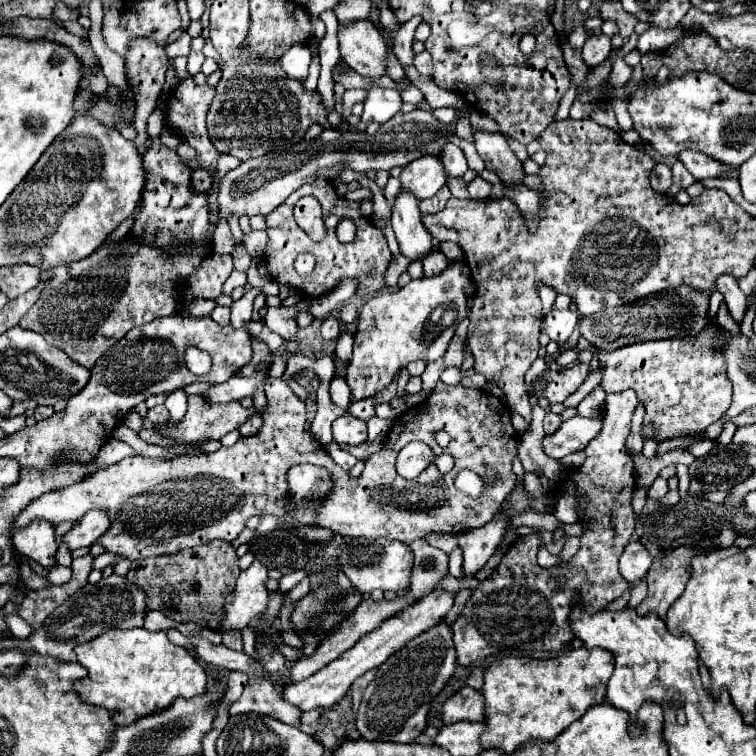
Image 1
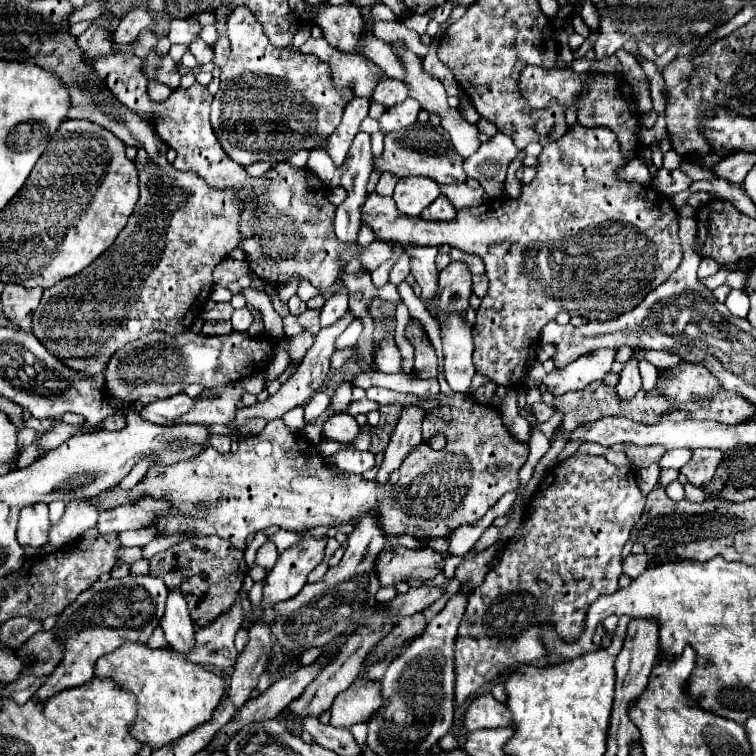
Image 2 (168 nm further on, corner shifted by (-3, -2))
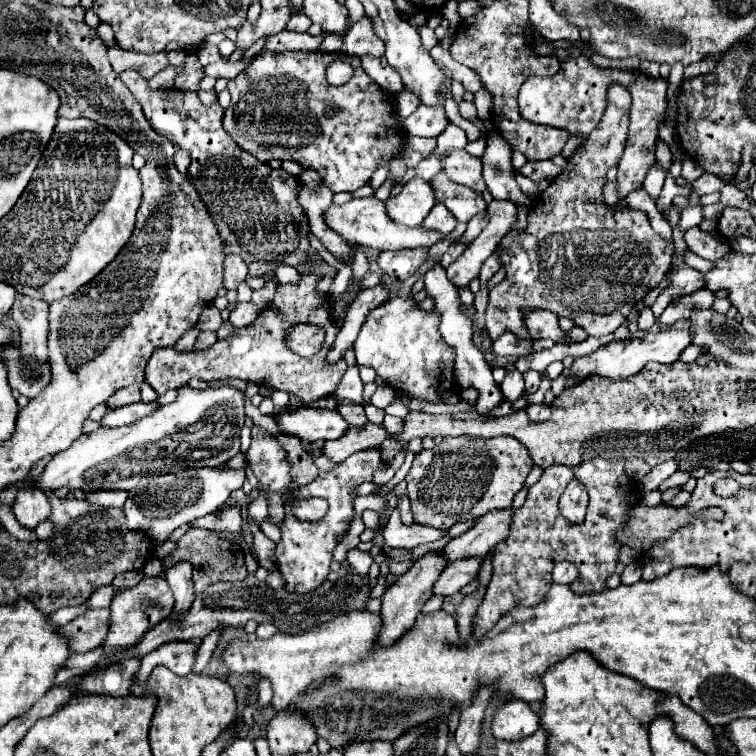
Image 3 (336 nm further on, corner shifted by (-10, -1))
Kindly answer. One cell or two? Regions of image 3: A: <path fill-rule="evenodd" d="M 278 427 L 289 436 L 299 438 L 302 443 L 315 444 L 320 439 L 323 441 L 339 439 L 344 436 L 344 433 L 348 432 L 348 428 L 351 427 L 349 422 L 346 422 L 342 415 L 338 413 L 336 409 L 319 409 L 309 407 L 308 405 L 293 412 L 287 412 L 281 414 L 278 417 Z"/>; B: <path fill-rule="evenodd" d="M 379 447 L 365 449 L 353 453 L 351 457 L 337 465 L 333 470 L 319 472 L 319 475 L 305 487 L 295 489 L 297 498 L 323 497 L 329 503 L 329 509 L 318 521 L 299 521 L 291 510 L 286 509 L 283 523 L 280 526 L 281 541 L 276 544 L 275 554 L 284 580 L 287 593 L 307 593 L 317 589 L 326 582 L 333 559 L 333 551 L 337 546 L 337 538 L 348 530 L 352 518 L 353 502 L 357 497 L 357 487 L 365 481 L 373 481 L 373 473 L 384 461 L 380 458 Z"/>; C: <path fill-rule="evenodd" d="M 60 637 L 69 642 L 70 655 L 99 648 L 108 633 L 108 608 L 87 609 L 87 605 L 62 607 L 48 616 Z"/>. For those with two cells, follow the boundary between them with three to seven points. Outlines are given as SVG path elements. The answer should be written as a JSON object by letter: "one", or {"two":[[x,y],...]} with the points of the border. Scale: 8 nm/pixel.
{"A":"one","B":"one","C":{"two":[[87,609],[72,619],[57,628]]}}

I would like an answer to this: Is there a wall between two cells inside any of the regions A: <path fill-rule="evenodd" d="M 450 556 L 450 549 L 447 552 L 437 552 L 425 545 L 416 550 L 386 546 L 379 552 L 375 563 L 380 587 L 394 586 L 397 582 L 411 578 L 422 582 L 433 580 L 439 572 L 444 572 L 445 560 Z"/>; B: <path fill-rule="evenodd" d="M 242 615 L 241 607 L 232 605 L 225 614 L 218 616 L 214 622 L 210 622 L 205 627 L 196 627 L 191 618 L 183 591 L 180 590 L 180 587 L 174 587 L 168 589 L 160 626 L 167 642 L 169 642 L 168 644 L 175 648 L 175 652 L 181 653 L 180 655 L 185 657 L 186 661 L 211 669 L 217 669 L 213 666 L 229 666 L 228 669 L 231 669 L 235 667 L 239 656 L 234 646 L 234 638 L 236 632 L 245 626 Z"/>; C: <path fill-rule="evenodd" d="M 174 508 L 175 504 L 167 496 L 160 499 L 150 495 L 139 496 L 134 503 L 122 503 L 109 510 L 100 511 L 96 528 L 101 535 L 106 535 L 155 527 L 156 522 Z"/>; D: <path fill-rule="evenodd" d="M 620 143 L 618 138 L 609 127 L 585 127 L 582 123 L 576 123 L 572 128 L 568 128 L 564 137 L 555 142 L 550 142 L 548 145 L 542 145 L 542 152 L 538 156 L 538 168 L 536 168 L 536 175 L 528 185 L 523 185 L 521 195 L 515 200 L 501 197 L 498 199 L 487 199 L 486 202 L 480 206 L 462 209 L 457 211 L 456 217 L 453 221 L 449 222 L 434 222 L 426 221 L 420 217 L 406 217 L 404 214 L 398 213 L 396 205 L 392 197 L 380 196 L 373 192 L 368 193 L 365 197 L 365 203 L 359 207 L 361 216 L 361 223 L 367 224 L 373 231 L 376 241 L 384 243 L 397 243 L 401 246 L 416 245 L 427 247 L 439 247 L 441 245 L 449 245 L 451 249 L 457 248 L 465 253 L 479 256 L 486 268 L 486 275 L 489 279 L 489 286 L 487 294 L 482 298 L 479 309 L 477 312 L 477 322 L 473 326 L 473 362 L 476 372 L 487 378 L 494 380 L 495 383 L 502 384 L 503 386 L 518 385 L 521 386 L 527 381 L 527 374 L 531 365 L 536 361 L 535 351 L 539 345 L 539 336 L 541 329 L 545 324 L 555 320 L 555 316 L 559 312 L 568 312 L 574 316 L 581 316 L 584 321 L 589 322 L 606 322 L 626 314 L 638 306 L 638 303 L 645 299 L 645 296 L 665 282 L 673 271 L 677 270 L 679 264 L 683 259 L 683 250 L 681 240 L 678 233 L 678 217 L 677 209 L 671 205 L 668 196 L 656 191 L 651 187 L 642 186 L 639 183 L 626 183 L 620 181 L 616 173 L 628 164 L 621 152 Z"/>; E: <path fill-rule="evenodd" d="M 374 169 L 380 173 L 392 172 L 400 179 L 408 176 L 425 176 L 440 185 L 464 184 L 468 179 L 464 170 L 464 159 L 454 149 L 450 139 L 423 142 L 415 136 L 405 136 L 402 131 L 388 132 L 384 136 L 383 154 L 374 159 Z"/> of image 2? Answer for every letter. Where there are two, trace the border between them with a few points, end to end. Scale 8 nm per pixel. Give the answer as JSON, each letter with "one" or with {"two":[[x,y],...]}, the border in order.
{"A":"one","B":{"two":[[198,627],[194,631],[193,644],[180,652]]},"C":"one","D":"one","E":"one"}

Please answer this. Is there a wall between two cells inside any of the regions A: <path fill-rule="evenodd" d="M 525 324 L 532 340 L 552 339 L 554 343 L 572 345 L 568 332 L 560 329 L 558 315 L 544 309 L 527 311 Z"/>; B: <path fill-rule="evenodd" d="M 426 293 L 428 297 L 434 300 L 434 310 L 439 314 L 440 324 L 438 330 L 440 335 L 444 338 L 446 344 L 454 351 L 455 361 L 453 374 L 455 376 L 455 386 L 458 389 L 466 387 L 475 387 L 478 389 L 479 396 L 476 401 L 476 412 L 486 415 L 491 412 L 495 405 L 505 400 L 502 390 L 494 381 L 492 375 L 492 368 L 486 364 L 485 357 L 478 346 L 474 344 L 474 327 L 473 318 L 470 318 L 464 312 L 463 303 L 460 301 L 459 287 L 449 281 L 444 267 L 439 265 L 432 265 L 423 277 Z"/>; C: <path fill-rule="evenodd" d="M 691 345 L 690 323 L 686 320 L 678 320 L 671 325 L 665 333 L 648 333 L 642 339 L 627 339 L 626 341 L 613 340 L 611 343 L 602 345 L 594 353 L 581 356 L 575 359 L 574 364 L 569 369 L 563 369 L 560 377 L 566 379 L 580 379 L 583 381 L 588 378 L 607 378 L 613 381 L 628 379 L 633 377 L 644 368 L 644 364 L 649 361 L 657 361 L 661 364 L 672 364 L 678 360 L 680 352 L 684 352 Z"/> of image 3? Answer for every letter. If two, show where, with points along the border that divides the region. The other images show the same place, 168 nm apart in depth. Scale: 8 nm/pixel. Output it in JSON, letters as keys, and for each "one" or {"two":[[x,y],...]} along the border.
{"A":"one","B":"one","C":"one"}

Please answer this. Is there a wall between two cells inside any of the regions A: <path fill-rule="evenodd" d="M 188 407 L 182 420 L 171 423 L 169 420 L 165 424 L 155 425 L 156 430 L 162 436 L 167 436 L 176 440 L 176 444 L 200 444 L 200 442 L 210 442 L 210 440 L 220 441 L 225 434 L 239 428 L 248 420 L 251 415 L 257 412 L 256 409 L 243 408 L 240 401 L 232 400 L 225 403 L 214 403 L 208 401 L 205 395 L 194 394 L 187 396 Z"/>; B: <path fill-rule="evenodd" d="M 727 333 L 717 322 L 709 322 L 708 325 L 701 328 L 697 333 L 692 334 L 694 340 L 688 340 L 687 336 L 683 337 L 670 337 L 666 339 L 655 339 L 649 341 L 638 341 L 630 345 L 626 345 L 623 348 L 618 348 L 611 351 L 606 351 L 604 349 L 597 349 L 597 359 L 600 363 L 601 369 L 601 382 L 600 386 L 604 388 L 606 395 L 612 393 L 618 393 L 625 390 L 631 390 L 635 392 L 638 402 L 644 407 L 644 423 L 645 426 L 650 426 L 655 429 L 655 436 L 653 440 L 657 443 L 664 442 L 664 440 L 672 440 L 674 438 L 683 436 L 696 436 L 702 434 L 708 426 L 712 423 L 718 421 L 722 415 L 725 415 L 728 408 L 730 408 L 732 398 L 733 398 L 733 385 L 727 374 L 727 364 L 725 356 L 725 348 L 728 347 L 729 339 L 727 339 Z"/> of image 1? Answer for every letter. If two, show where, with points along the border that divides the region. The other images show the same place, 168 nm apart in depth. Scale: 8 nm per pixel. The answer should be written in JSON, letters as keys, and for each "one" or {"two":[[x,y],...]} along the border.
{"A":"one","B":"one"}

